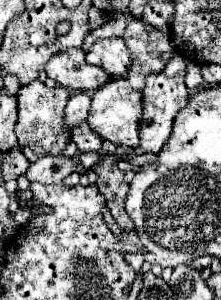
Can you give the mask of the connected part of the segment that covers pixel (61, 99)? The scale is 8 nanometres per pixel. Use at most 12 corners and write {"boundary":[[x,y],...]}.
{"boundary":[[34,80],[18,90],[18,146],[30,162],[62,154],[70,92]]}

